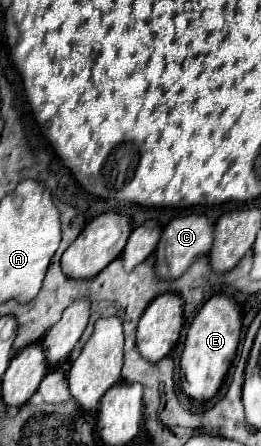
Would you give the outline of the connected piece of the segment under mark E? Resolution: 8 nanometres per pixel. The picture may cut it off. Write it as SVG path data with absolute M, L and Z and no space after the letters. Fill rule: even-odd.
M213 295L193 317L181 355L181 389L197 401L211 399L223 383L239 345L239 305L227 295Z

